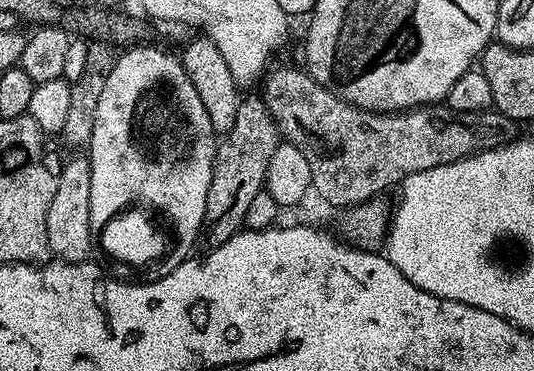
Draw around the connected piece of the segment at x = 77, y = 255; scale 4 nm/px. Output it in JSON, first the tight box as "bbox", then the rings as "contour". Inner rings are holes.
{"bbox":[48,154,96,264],"contour":[[[74,154],[63,163],[60,183],[48,205],[48,246],[59,261],[80,264],[91,259],[93,244],[96,244],[96,234],[92,230],[92,166],[89,155]]]}

